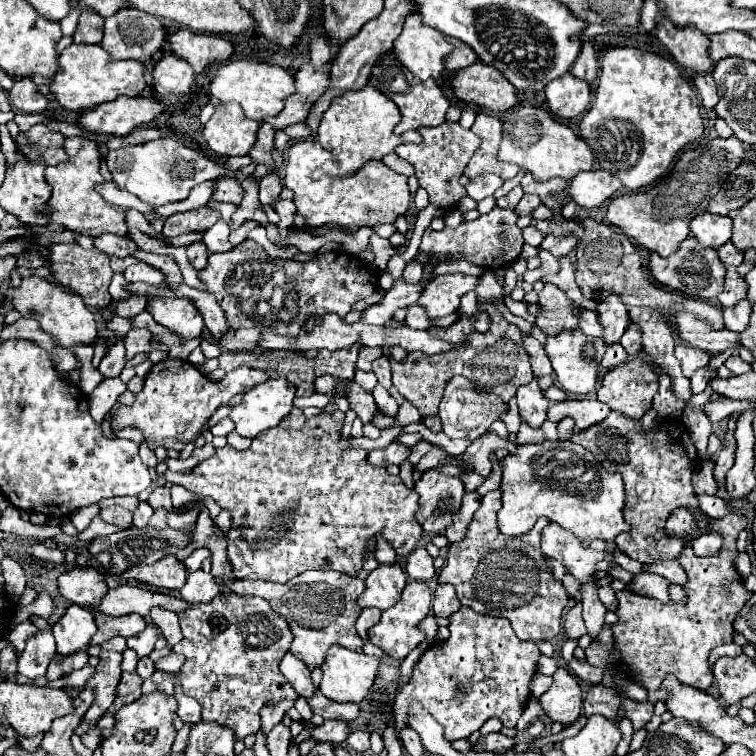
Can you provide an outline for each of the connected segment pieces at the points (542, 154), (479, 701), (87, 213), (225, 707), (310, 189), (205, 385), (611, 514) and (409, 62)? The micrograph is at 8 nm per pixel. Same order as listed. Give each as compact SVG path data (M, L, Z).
M519 106L503 116L503 144L499 160L513 162L523 170L533 172L535 178L565 178L571 180L581 170L593 168L593 152L587 142L573 132L571 126L557 120L551 112L537 106Z
M461 606L455 614L449 616L449 630L451 630L451 636L445 642L435 642L423 652L423 656L413 668L413 676L409 684L397 692L395 728L397 730L407 728L407 714L409 714L411 702L423 704L423 708L443 726L445 738L449 742L457 738L469 738L489 718L499 718L503 726L515 728L519 716L523 714L523 708L529 702L529 696L531 696L529 686L537 672L537 662L541 658L537 644L519 640L515 630L511 628L511 622L507 622L507 618L491 618L471 610L469 606Z
M81 136L68 137L64 141L74 141L77 146L75 156L67 158L65 162L59 162L59 166L47 166L45 170L45 180L51 186L51 198L47 200L47 210L51 210L51 222L61 224L63 228L87 234L87 236L101 236L101 234L117 234L125 236L127 226L125 226L125 212L123 208L115 208L107 204L95 190L93 186L103 182L103 176L99 174L99 150L97 144L89 138Z
M215 596L207 604L195 604L187 612L179 612L179 624L183 630L183 640L173 646L173 652L185 656L185 664L179 672L179 682L191 698L203 706L203 722L217 722L233 730L235 740L243 740L247 734L259 730L259 710L267 702L281 702L285 698L295 700L297 694L293 686L279 672L279 662L289 650L293 634L287 622L271 610L263 598L243 598L243 596Z
M315 138L299 140L287 150L285 162L285 186L295 192L293 202L297 212L305 216L307 226L345 226L355 232L359 226L375 226L385 222L395 222L399 214L409 208L409 188L407 176L391 170L383 160L371 160L361 166L359 172L347 178L331 178L323 172L323 162L327 152Z
M163 360L151 368L145 378L143 390L135 396L135 402L131 406L119 406L111 420L111 426L115 430L123 426L137 426L143 430L143 436L147 438L151 448L163 446L179 452L201 434L201 428L219 406L225 406L235 394L245 394L253 386L267 380L269 376L265 372L241 366L229 372L223 380L211 382L187 360Z
M571 440L517 446L515 454L507 454L501 464L501 510L497 514L499 530L505 536L521 536L533 528L537 518L547 516L581 542L611 542L617 534L629 530L621 516L625 504L623 480L609 474L597 458Z
M409 14L405 18L403 32L395 40L395 54L399 62L421 80L441 78L445 70L443 58L447 58L451 50L453 44L449 44L439 30L425 26L419 14Z

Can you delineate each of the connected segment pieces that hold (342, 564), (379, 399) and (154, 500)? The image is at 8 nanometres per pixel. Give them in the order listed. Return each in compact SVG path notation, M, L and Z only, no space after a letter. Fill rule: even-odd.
M293 408L279 426L257 436L247 450L235 450L227 444L191 472L177 474L167 470L163 476L195 494L211 496L221 508L231 512L231 530L227 538L229 560L237 578L255 574L261 580L285 584L305 570L337 570L355 576L361 570L367 540L377 532L383 532L397 556L407 556L417 548L423 534L423 528L415 522L415 512L419 510L419 496L415 490L403 486L403 480L387 474L385 468L371 466L365 450L351 448L349 440L341 438L339 422L323 414L305 418L299 408ZM263 536L279 536L279 540L271 542Z
M377 384L375 388L373 388L373 398L375 398L375 402L377 402L377 406L379 406L379 410L383 412L383 414L387 414L387 416L395 416L397 414L397 402L395 402L395 398L381 386L381 384Z
M157 486L157 488L153 488L153 492L151 492L151 496L149 496L147 502L151 504L151 508L161 508L161 506L171 508L169 488L167 488L167 486Z

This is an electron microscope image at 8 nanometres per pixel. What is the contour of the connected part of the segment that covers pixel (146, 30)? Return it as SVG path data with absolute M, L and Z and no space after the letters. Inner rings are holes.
M123 8L119 10L117 14L109 16L105 20L105 28L103 28L103 42L101 46L107 50L109 58L115 62L119 60L139 60L139 62L145 62L147 58L151 58L159 48L161 48L161 42L165 38L165 30L161 26L161 22L147 14L147 12L141 12L137 8Z

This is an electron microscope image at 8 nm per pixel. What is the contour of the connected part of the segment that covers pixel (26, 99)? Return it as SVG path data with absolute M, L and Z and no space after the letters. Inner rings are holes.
M29 78L15 82L7 94L9 94L13 108L17 108L17 112L35 114L47 108L47 98L37 90L37 86Z

